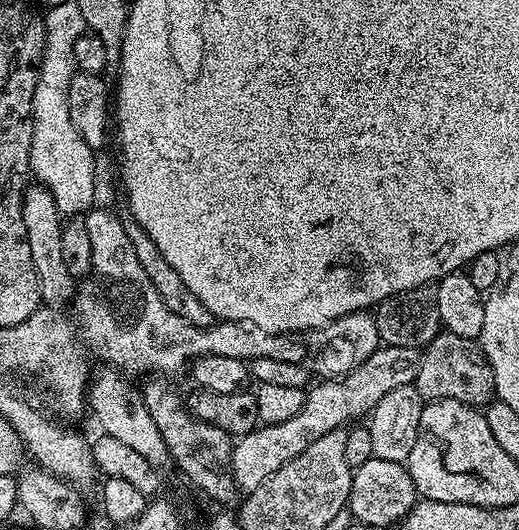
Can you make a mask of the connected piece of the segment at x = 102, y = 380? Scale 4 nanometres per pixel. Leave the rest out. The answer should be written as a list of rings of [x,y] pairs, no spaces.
[[[118,368],[94,370],[89,381],[89,409],[95,412],[95,421],[102,432],[113,435],[120,443],[133,447],[133,451],[145,455],[149,463],[157,467],[162,466],[162,461],[168,460],[165,439],[161,439],[161,431],[157,431],[157,423],[153,423],[153,415],[149,415],[149,407],[145,407],[143,394],[138,388],[134,389],[128,378]]]

